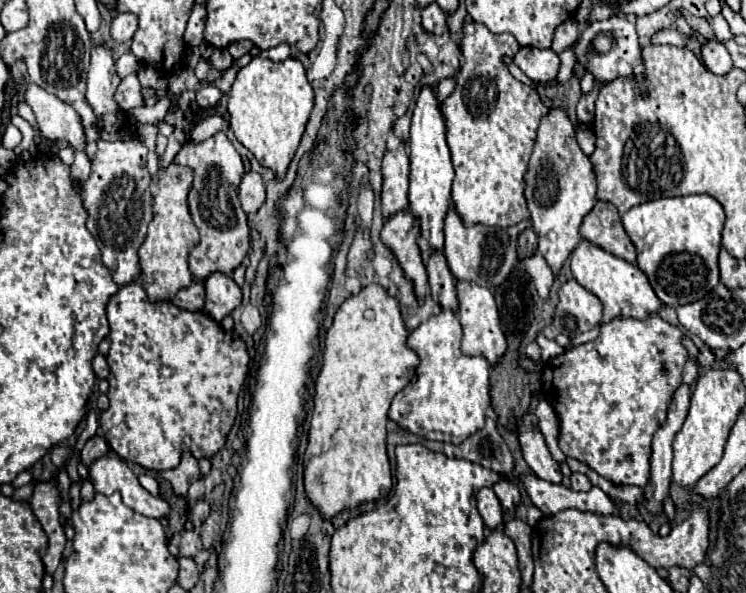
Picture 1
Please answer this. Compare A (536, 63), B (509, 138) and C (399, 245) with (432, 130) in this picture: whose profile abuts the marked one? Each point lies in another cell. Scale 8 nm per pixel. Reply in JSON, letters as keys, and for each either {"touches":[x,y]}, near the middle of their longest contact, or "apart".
{"A":"apart","B":{"touches":[449,152]},"C":{"touches":[417,234]}}

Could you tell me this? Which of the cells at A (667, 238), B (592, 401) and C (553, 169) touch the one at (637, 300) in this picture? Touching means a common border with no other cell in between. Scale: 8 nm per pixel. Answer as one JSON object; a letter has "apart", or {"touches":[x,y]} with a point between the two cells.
{"A":{"touches":[650,283]},"B":{"touches":[613,319]},"C":{"touches":[574,248]}}

